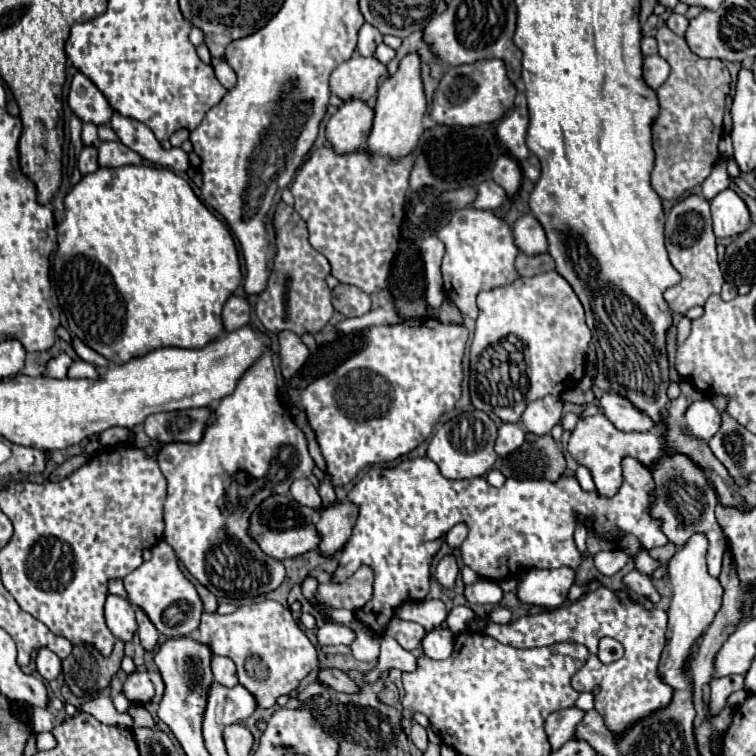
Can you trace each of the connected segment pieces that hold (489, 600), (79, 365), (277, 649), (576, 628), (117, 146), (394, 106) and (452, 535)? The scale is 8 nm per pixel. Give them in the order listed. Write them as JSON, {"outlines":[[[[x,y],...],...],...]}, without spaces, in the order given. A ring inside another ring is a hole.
{"outlines":[[[[475,582],[471,586],[465,586],[463,596],[471,604],[499,604],[503,590],[495,582]]],[[[75,360],[69,368],[69,378],[99,378],[97,374],[97,368],[89,362],[83,362],[83,360]]],[[[275,600],[244,604],[227,616],[203,612],[197,632],[197,640],[213,654],[226,656],[235,662],[239,684],[255,696],[257,708],[275,706],[279,696],[291,694],[309,672],[321,668],[317,648],[299,628],[291,610]]],[[[599,588],[577,602],[569,602],[563,608],[549,610],[537,616],[523,616],[517,622],[509,624],[495,624],[489,622],[483,630],[485,634],[493,636],[495,640],[509,644],[513,648],[535,648],[535,646],[551,646],[563,642],[563,638],[571,638],[577,644],[589,648],[589,660],[585,666],[571,678],[571,686],[577,692],[591,692],[595,684],[601,686],[599,694],[595,696],[595,708],[605,718],[605,724],[615,734],[625,730],[625,726],[633,724],[637,718],[659,710],[671,702],[673,690],[665,686],[657,674],[657,664],[661,650],[665,646],[665,628],[667,628],[667,614],[665,610],[653,608],[645,610],[639,604],[625,604],[619,602],[609,588]],[[611,636],[619,640],[625,648],[621,660],[613,664],[601,664],[597,658],[597,644],[601,638]]],[[[103,142],[99,146],[99,166],[101,168],[119,168],[119,166],[141,164],[141,162],[143,158],[121,142]]],[[[411,52],[401,58],[399,68],[393,76],[385,78],[379,86],[377,104],[375,104],[375,118],[373,118],[373,130],[367,140],[367,148],[373,154],[385,154],[385,156],[405,156],[411,154],[417,146],[419,136],[423,134],[423,116],[427,112],[427,98],[423,90],[421,80],[421,56],[417,52]]],[[[457,524],[457,526],[453,526],[451,530],[449,530],[449,534],[447,534],[447,542],[449,542],[449,546],[461,546],[461,542],[467,538],[467,524]]]]}

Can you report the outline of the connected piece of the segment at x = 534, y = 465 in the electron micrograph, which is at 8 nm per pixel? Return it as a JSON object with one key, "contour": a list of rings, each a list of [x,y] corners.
{"contour":[[[527,434],[525,444],[515,452],[515,462],[511,452],[499,460],[499,470],[505,478],[557,482],[565,474],[565,458],[551,434]]]}

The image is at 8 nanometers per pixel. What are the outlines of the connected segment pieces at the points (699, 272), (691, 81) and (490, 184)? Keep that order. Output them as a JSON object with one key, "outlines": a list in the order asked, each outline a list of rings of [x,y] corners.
{"outlines":[[[[689,194],[671,208],[665,222],[665,246],[671,264],[681,274],[681,282],[665,292],[665,300],[673,312],[685,314],[693,306],[703,306],[711,294],[721,292],[723,274],[717,262],[711,210],[709,202],[701,194]]],[[[665,24],[655,34],[659,54],[669,62],[671,74],[657,88],[661,112],[653,122],[655,168],[651,174],[653,190],[663,200],[679,200],[693,186],[701,184],[717,162],[717,142],[723,136],[725,98],[729,94],[731,76],[721,60],[699,58],[689,50],[685,38],[673,34]]],[[[495,180],[481,182],[481,186],[477,186],[477,192],[479,192],[479,196],[473,202],[473,206],[475,208],[481,208],[481,210],[495,210],[507,198],[505,190]]]]}

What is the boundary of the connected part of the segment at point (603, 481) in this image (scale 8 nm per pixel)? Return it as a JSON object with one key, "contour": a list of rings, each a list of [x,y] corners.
{"contour":[[[599,412],[595,416],[587,416],[577,422],[575,430],[571,432],[567,450],[581,466],[589,468],[597,494],[603,498],[613,498],[623,484],[623,468],[621,468],[623,458],[631,456],[641,464],[649,466],[661,452],[661,438],[655,436],[653,432],[621,432]]]}

